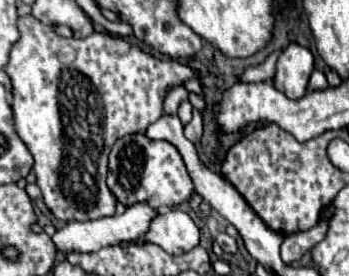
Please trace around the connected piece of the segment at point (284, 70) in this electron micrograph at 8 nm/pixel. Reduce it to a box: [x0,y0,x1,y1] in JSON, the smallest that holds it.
[274,43,314,99]

